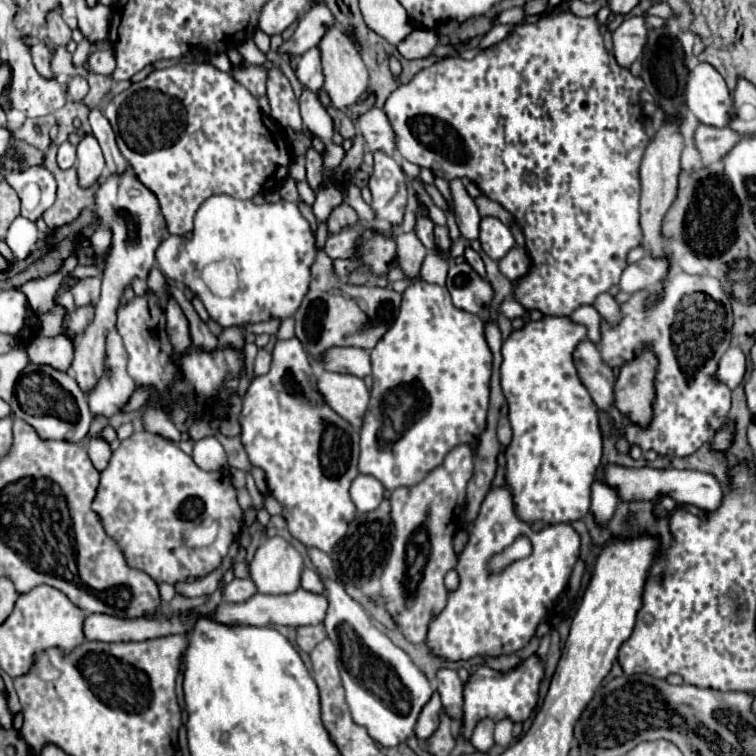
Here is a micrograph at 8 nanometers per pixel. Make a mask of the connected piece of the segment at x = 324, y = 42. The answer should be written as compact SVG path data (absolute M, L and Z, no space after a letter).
M337 25L331 27L327 35L323 35L323 39L319 41L319 49L323 55L323 73L325 73L323 89L329 93L333 107L347 109L349 105L355 105L361 99L361 95L365 95L369 89L369 71L359 51L355 51L353 43L347 39L347 35Z

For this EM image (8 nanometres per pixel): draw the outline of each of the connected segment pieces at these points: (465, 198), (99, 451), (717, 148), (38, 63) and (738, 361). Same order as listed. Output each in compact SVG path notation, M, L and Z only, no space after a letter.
M453 179L449 185L451 185L453 201L455 201L455 219L457 219L459 231L469 243L477 241L479 239L479 223L481 223L477 207L475 207L473 199L467 195L467 191L459 179Z
M91 437L89 447L87 447L87 453L89 453L89 459L91 459L93 467L95 467L99 473L107 469L109 459L111 459L109 443L105 443L101 437Z
M699 125L695 131L695 143L705 165L721 161L741 139L747 137L755 137L755 135L739 135L731 127L717 129L717 127L703 127L703 125Z
M31 39L31 53L33 53L33 63L35 63L35 69L39 71L39 75L45 79L55 79L57 75L51 69L51 53L49 53L47 45L37 39Z
M731 347L719 361L717 381L727 385L729 389L735 389L737 385L743 383L743 375L745 375L745 355L737 347Z

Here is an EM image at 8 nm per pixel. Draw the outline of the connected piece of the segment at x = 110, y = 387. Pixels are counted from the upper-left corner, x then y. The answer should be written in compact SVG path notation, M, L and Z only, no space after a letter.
M115 329L107 335L107 365L111 375L103 375L99 387L89 395L89 407L95 417L111 417L119 413L135 391L135 381L127 373L127 353Z

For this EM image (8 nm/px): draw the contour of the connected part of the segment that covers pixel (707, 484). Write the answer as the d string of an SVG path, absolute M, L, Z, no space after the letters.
M607 465L605 467L605 483L611 487L617 487L619 497L625 501L643 501L643 499L653 501L659 495L671 495L677 503L693 505L703 511L715 511L723 497L721 483L713 475L701 473L701 471L679 471L679 469L659 471L659 469L651 469L651 467L625 469L619 465Z

